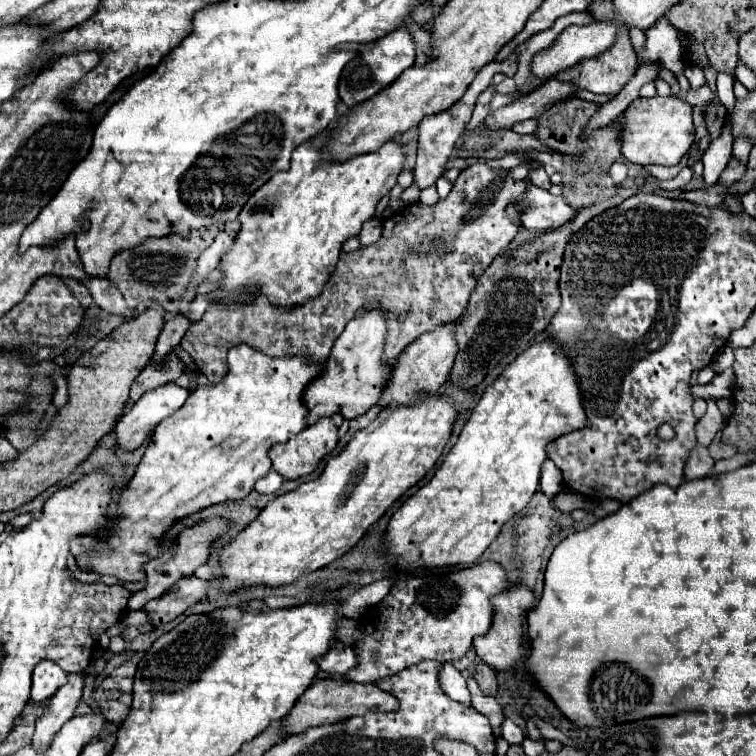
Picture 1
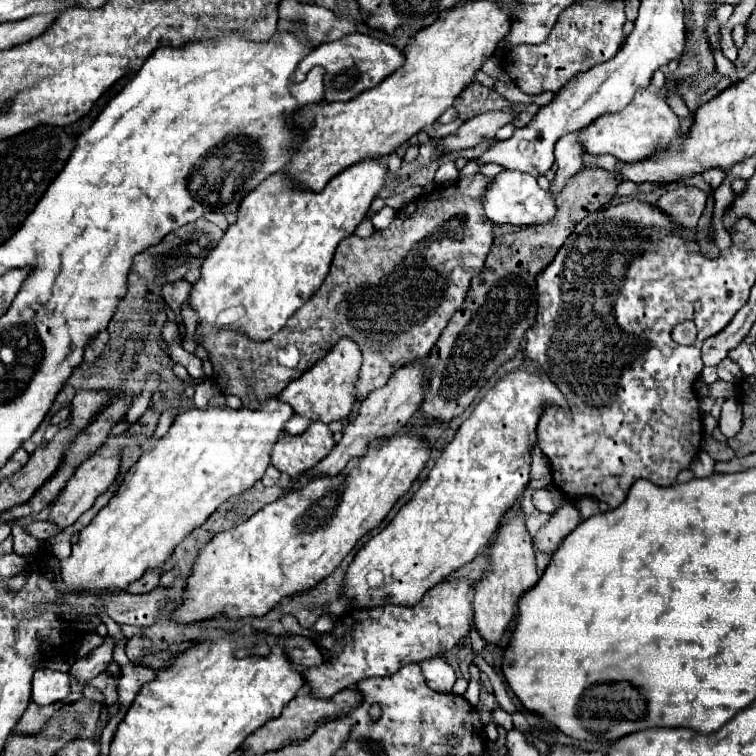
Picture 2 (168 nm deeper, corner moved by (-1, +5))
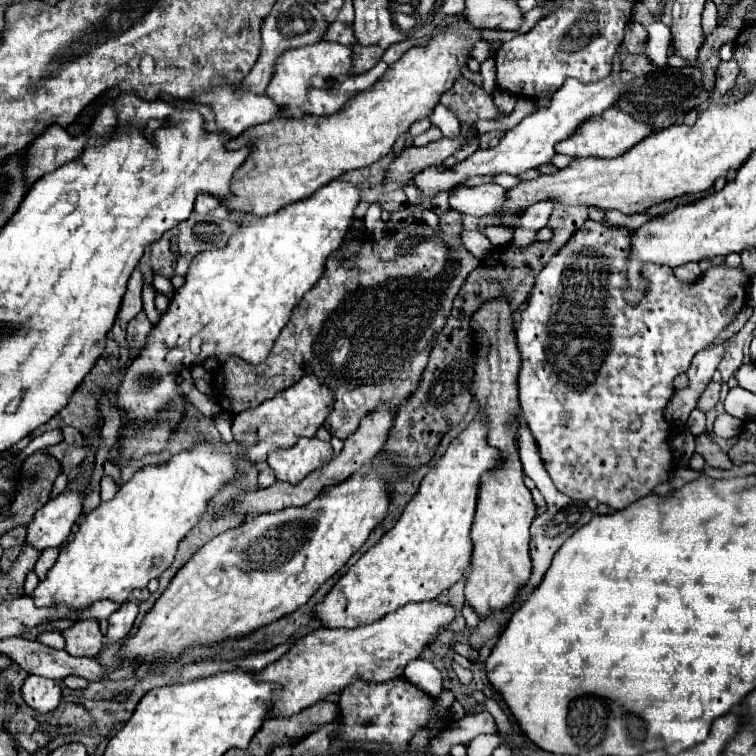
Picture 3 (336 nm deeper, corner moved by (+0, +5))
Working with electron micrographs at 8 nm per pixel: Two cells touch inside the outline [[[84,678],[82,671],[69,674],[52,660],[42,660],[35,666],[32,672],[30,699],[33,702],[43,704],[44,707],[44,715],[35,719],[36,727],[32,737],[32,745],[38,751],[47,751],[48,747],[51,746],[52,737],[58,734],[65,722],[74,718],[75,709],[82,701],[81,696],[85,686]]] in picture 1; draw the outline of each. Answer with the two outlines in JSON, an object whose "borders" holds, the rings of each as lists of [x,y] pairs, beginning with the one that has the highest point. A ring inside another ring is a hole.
{"borders":[[[[42,660],[32,672],[30,699],[40,704],[47,702],[47,699],[53,698],[56,690],[66,684],[68,675],[52,660]]],[[[82,671],[70,673],[66,684],[56,690],[53,698],[43,703],[44,715],[35,719],[36,727],[32,737],[32,745],[38,751],[47,751],[52,737],[58,734],[65,722],[74,718],[75,709],[82,701],[84,678]]]]}

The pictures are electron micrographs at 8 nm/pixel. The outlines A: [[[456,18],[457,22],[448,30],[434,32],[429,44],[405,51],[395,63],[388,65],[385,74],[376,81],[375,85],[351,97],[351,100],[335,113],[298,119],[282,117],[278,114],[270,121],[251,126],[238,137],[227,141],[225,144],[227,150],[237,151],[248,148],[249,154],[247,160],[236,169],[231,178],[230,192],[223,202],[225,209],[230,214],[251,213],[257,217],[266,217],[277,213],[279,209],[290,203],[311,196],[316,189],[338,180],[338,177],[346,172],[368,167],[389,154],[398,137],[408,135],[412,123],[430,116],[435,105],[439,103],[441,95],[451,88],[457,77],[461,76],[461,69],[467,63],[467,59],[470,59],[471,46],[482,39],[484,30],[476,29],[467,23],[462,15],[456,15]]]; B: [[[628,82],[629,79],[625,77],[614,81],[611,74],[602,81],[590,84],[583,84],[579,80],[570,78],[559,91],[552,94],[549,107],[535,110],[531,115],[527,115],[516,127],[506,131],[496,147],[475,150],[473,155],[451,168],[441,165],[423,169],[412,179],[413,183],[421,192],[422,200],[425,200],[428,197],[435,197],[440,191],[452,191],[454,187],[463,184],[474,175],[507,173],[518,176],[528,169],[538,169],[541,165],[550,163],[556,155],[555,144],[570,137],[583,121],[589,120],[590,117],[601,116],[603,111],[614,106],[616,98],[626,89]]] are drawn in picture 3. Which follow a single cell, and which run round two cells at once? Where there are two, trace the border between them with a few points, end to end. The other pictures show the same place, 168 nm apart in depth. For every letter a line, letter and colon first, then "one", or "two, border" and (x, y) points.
A: one
B: one

